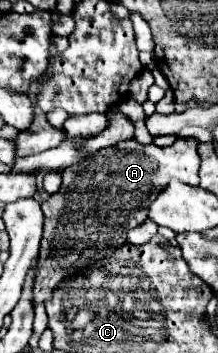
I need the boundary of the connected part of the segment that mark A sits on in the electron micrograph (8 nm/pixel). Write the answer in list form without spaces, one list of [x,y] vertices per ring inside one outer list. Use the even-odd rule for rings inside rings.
[[[178,137],[174,145],[170,147],[158,147],[154,143],[142,145],[136,139],[132,141],[120,141],[112,147],[100,149],[92,155],[86,155],[78,165],[70,165],[70,169],[64,169],[62,173],[62,187],[58,193],[50,195],[44,205],[44,235],[40,243],[40,257],[38,257],[38,269],[34,279],[34,303],[44,303],[52,299],[54,289],[64,279],[72,277],[78,271],[78,265],[82,265],[86,259],[102,261],[110,257],[118,247],[126,243],[128,231],[142,225],[146,221],[146,213],[150,203],[154,201],[158,189],[162,185],[168,185],[170,179],[182,179],[188,185],[198,185],[198,141],[196,139],[182,139]]]

